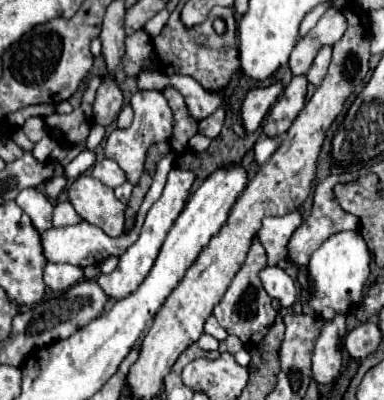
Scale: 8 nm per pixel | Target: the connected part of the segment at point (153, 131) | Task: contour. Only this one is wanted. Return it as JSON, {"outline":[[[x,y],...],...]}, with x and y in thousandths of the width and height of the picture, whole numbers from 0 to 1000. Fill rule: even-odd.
{"outline":[[[409,225],[352,230],[341,240],[341,270],[352,280],[352,300],[346,300],[341,320],[331,320],[331,325],[294,325],[279,340],[273,395],[299,400],[315,415],[315,425],[326,430],[331,450],[341,460],[357,460],[362,445],[367,445],[367,430],[372,430],[372,405],[378,405],[378,385],[383,385],[388,360],[398,360],[398,355],[430,355],[430,350],[445,345],[451,285],[445,285],[445,270],[440,270],[435,250]]]}

